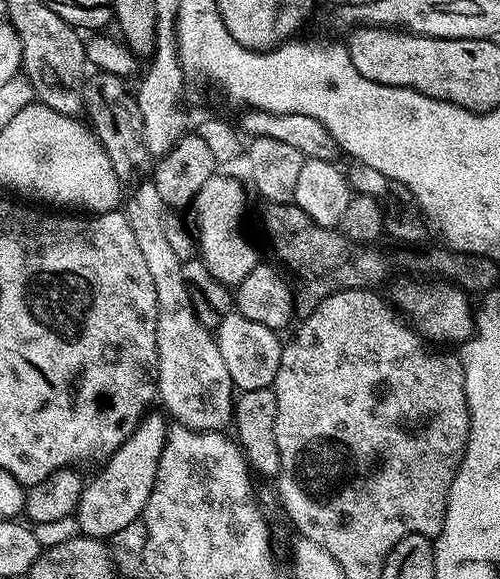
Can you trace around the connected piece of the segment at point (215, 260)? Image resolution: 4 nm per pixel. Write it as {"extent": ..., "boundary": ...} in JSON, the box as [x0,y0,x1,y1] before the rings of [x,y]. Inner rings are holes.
{"extent":[192,171,260,287],"boundary":[[[218,171],[208,179],[208,183],[200,187],[192,202],[194,229],[198,232],[197,256],[206,264],[208,271],[227,287],[238,286],[241,281],[248,279],[248,271],[260,264],[257,247],[246,238],[246,233],[242,230],[247,189],[243,185],[236,178],[225,177],[222,171]]]}

